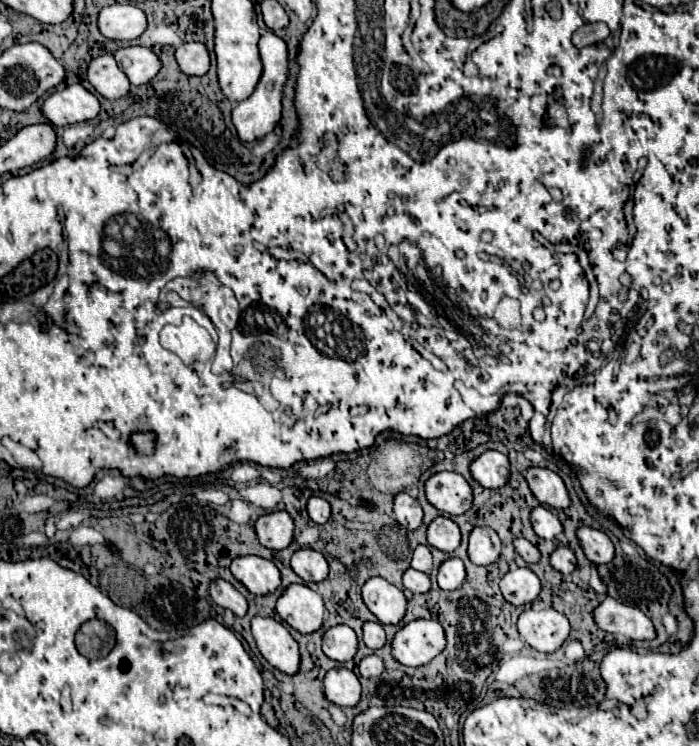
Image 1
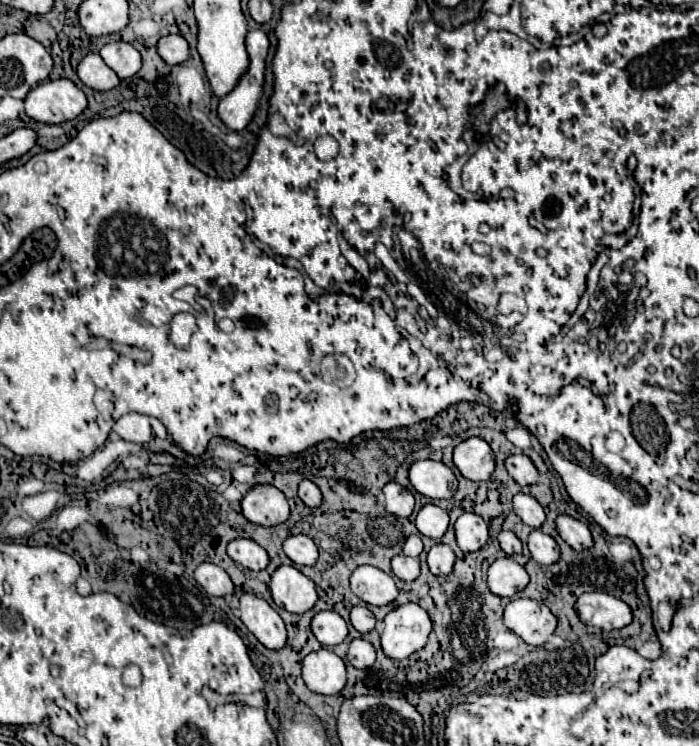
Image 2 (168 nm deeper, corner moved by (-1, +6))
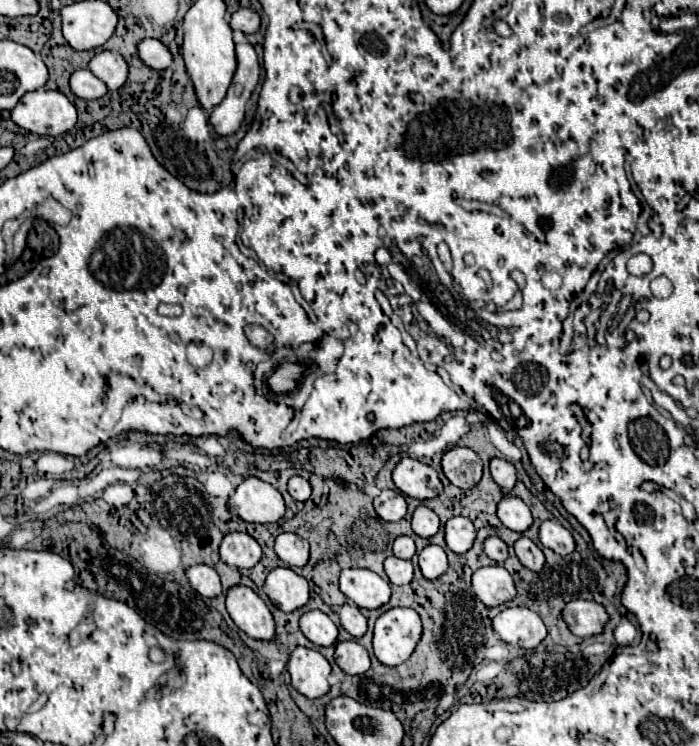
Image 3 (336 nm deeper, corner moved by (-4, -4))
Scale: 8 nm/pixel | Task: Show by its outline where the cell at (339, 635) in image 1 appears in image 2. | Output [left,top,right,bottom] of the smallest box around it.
[311,610,349,646]

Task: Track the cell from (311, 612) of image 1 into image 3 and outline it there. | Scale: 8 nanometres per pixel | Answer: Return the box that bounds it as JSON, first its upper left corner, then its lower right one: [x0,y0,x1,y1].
[264,568,310,612]

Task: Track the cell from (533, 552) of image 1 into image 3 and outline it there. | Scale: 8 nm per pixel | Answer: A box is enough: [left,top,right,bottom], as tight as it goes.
[484,538,508,562]

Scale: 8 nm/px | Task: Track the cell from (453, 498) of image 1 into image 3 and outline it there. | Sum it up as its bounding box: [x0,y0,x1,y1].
[392,458,444,500]

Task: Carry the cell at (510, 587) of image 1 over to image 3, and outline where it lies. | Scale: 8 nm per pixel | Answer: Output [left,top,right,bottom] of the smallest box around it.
[472,566,516,606]

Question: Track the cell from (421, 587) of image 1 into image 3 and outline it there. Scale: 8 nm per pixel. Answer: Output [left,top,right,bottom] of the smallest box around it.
[384,556,414,586]

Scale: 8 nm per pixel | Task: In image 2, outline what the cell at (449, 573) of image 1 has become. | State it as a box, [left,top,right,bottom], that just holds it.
[427,544,455,576]

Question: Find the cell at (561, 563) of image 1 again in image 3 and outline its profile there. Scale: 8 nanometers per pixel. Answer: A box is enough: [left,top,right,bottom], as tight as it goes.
[514,536,544,570]

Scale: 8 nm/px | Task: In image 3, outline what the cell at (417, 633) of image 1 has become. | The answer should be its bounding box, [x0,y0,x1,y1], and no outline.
[374,608,422,666]

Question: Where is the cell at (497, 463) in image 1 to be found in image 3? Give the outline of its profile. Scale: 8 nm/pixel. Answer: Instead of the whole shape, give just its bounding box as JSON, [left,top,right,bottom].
[442,446,484,490]

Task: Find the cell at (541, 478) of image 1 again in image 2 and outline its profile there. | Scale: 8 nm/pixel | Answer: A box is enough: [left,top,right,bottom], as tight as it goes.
[505,454,539,486]

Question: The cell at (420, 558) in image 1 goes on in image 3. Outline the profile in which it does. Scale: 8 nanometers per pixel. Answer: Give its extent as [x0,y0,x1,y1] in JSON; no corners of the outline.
[394,536,416,560]

